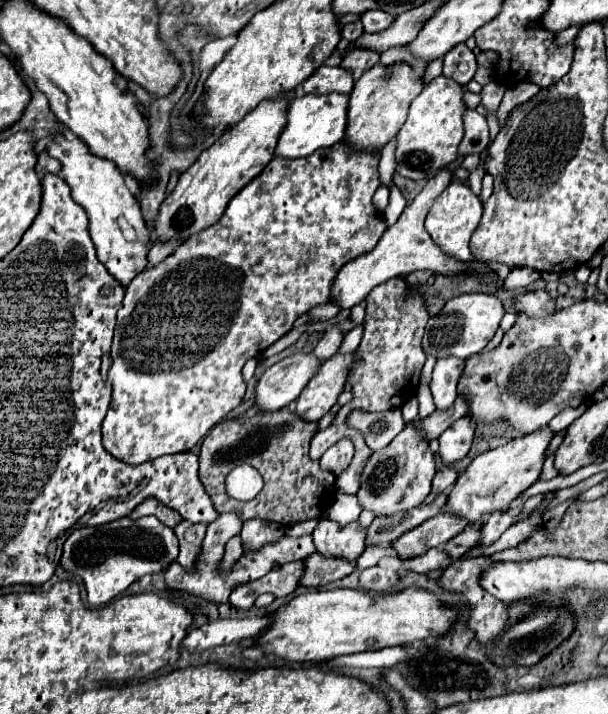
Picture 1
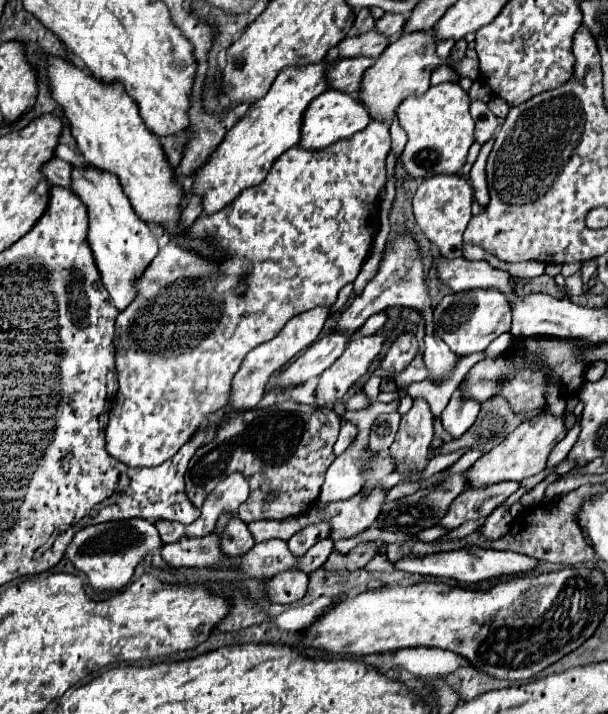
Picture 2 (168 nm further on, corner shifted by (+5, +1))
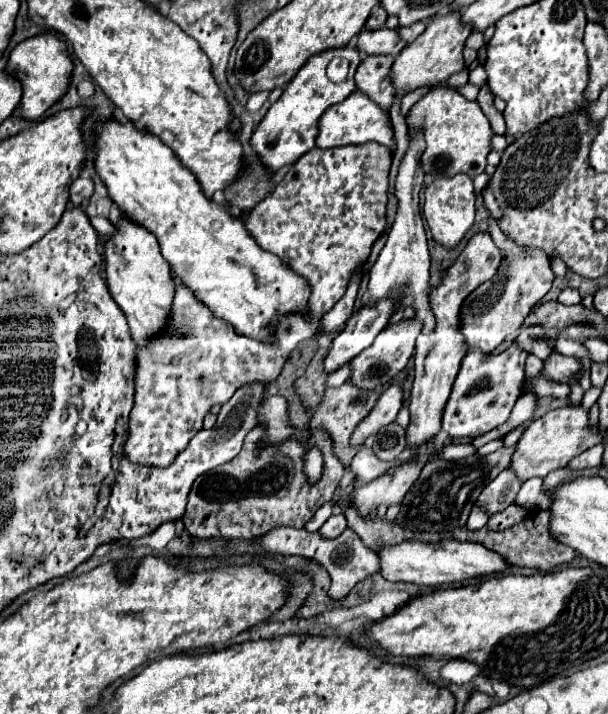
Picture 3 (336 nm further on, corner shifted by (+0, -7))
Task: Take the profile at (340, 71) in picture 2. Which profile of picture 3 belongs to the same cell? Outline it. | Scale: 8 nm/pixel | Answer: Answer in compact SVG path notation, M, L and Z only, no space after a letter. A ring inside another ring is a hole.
M366 56L356 70L356 86L384 110L390 108L396 88L390 78L394 56Z

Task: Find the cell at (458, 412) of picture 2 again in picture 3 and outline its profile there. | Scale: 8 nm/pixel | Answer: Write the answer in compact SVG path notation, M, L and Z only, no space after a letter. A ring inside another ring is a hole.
M516 342L494 356L484 356L482 352L476 352L476 348L470 350L462 360L460 372L452 386L452 394L444 408L442 430L450 438L476 438L504 424L512 412L514 402L522 394L526 358L528 352L520 350Z

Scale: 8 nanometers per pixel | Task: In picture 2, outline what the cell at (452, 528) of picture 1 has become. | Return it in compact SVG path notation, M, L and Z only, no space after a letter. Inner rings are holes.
M501 482L489 488L465 488L451 504L447 514L437 526L447 530L461 526L469 520L483 520L487 518L499 504L503 504L511 494L519 490L517 482Z

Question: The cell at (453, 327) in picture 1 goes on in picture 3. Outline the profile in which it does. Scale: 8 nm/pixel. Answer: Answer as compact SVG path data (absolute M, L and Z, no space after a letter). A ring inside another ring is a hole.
M494 218L490 220L490 236L494 244L502 252L502 262L498 268L498 274L478 286L462 306L462 316L472 320L462 320L462 334L468 340L470 348L480 346L482 352L490 354L498 346L502 346L506 340L512 340L518 336L518 330L524 322L524 318L530 314L530 310L546 296L554 282L554 272L550 268L550 258L544 256L538 248L520 248L516 242L506 240L504 232L498 228Z

